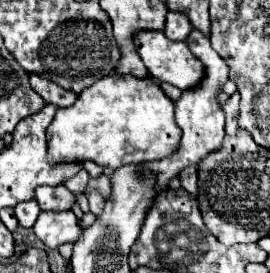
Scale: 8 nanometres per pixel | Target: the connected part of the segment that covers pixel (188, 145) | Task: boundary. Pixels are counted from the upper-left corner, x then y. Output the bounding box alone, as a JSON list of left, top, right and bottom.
[146,30,228,194]

